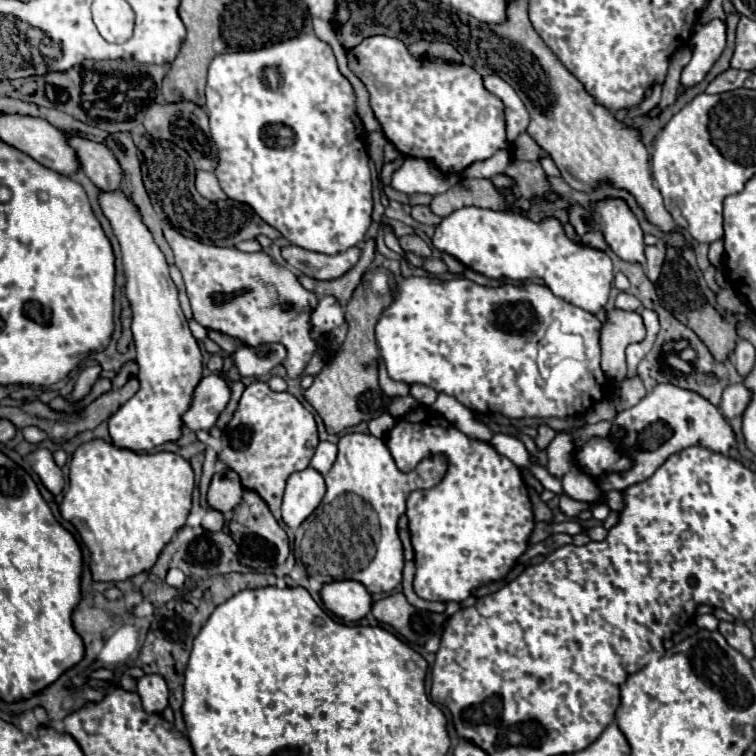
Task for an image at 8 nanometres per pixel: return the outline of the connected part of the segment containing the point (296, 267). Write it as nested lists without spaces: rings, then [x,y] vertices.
[[[288,244],[282,248],[282,258],[288,262],[288,266],[294,272],[306,274],[316,280],[334,280],[348,272],[360,258],[360,248],[350,248],[342,254],[320,254],[320,252],[310,252],[300,246]]]

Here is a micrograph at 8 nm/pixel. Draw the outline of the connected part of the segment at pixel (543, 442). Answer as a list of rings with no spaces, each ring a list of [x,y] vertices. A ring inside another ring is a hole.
[[[540,424],[540,426],[538,426],[538,436],[536,436],[536,446],[538,446],[538,448],[546,448],[546,446],[552,442],[554,436],[556,436],[556,432],[554,432],[550,426]]]

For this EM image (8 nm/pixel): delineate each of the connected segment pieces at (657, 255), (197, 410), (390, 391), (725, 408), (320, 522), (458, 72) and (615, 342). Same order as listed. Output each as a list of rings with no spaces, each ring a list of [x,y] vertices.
[[[646,246],[646,276],[656,282],[664,262],[664,248],[660,246]]]
[[[208,374],[204,376],[192,394],[190,408],[182,414],[182,422],[190,430],[210,430],[230,400],[230,390],[222,376]]]
[[[380,360],[380,366],[378,366],[378,382],[380,382],[380,388],[388,394],[388,396],[406,396],[408,394],[408,384],[406,382],[396,382],[388,376],[386,372],[386,366],[382,364]]]
[[[732,384],[722,394],[720,412],[726,420],[732,420],[744,412],[748,402],[750,402],[750,392],[746,390],[746,386],[744,384]]]
[[[350,432],[344,434],[338,440],[338,458],[332,466],[332,470],[324,476],[326,478],[326,496],[322,504],[314,510],[314,514],[308,518],[308,528],[304,532],[300,550],[302,550],[302,562],[308,570],[308,576],[316,578],[318,582],[326,580],[358,580],[362,582],[368,592],[390,592],[402,582],[402,566],[404,566],[404,554],[402,544],[398,538],[398,518],[406,510],[406,498],[412,490],[418,488],[432,488],[436,486],[446,472],[446,460],[444,456],[432,456],[422,460],[416,470],[404,474],[398,472],[394,458],[390,456],[384,440],[372,436],[372,434],[358,434]]]
[[[374,36],[354,50],[348,50],[350,70],[366,84],[370,92],[370,106],[380,122],[384,136],[404,154],[414,158],[430,158],[442,170],[462,172],[474,160],[490,158],[498,148],[506,146],[504,110],[496,96],[490,96],[482,86],[482,78],[472,68],[430,60],[422,64],[410,56],[400,40],[388,36]]]
[[[610,310],[606,312],[606,322],[600,328],[600,350],[602,350],[602,370],[612,380],[622,380],[626,376],[626,346],[640,342],[646,330],[638,312]]]

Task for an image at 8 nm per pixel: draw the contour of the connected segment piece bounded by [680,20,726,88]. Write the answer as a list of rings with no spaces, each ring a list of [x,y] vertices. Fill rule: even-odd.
[[[712,20],[704,26],[698,26],[696,34],[692,36],[692,42],[696,48],[690,64],[684,68],[680,78],[684,88],[698,84],[714,66],[714,62],[720,58],[726,46],[726,22]]]

